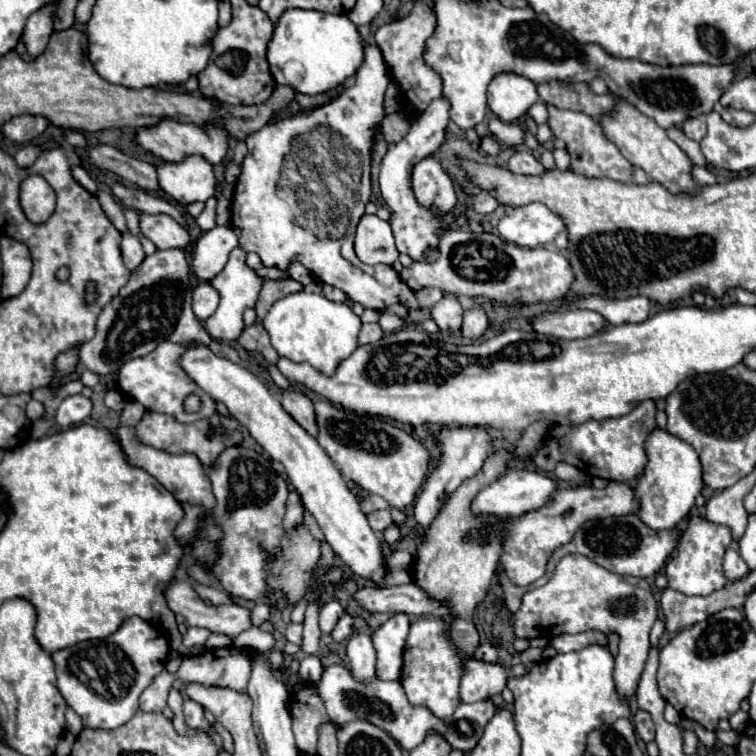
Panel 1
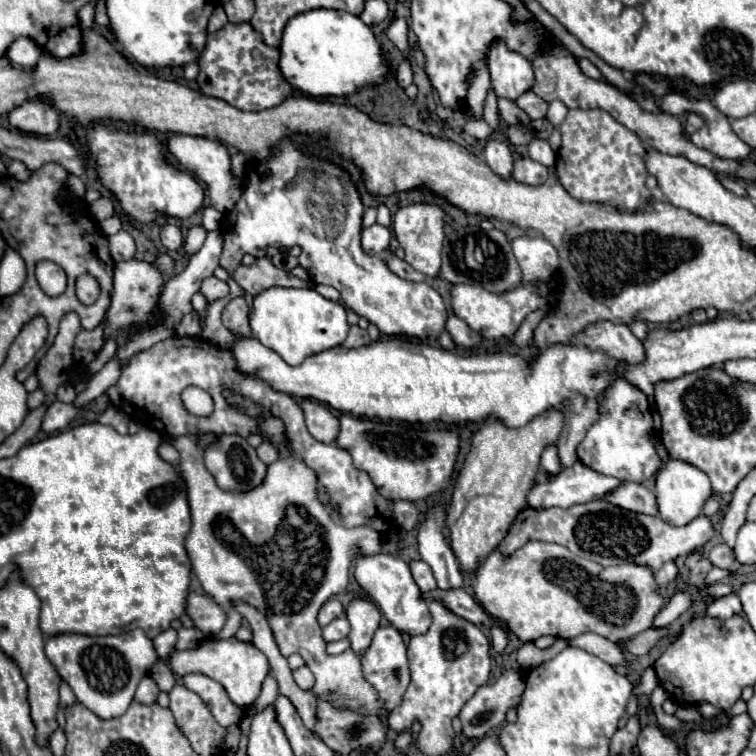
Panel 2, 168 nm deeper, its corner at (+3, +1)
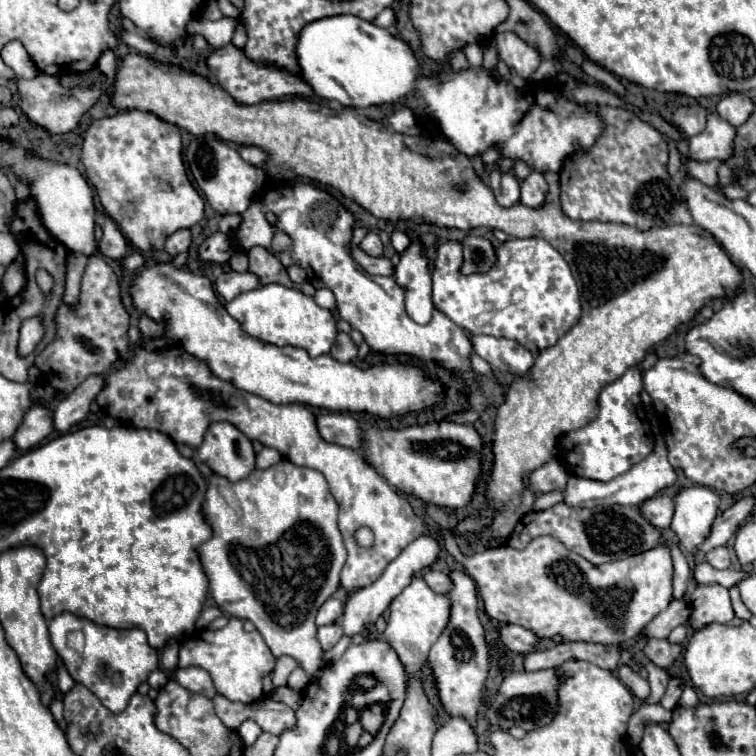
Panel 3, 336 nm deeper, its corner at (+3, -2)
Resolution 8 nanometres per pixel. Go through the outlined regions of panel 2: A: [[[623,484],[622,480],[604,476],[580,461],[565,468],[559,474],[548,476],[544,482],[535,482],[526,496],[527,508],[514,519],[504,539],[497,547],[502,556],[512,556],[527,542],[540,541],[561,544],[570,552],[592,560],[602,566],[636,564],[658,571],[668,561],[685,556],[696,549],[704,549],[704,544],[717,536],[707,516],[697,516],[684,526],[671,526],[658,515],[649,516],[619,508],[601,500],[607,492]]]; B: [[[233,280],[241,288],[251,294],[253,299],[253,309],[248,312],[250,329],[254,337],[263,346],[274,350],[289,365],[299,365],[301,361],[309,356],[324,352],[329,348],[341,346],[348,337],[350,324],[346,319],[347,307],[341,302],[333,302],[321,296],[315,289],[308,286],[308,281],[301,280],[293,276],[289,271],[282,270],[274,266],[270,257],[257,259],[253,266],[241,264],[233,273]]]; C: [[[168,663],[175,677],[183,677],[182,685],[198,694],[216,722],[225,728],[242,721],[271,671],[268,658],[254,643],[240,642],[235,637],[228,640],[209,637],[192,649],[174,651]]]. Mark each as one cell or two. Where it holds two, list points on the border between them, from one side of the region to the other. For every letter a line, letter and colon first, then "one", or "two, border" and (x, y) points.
A: two, border (600, 499), (590, 499), (569, 507), (553, 506), (543, 509), (527, 507)
B: two, border (307, 286), (274, 286), (261, 291), (254, 297)
C: two, border (183, 677), (187, 673), (203, 673), (215, 679), (224, 688), (227, 696), (245, 710)

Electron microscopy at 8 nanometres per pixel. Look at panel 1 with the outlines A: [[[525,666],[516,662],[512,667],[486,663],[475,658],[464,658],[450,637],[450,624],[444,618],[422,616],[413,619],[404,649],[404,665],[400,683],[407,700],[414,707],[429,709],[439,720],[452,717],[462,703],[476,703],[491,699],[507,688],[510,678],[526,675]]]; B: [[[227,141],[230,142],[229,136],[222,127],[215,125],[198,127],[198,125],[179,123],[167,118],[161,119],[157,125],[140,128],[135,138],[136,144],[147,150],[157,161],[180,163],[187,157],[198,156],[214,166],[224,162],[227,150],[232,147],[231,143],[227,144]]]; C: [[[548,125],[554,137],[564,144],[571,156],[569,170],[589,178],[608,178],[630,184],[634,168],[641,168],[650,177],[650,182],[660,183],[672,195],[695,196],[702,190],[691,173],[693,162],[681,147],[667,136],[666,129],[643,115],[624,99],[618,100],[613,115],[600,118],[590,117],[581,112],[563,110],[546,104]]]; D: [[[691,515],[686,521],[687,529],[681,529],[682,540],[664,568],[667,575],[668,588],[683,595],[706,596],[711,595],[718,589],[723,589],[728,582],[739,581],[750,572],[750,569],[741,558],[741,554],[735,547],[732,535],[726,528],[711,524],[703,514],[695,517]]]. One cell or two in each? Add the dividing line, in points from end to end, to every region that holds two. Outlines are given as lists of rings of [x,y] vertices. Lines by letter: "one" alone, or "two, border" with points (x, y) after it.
A: two, border (466, 658), (459, 683), (459, 698), (461, 701)
B: one
C: two, border (598, 118), (605, 137), (616, 146), (634, 167)
D: two, border (733, 545), (724, 552), (721, 563), (723, 574), (728, 581)

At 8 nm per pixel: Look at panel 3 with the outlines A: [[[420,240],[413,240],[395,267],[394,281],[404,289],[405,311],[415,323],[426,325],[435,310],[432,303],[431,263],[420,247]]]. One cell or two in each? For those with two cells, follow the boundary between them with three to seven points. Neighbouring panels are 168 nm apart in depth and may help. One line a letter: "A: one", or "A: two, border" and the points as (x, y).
A: one

